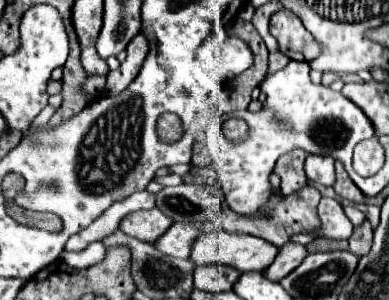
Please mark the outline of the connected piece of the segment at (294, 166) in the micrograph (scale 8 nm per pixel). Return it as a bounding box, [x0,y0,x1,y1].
[275,149,307,195]

